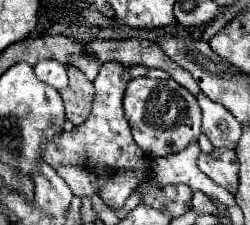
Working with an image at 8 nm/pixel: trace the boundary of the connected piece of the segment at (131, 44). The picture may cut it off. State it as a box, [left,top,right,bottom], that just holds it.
[83,39,199,95]

